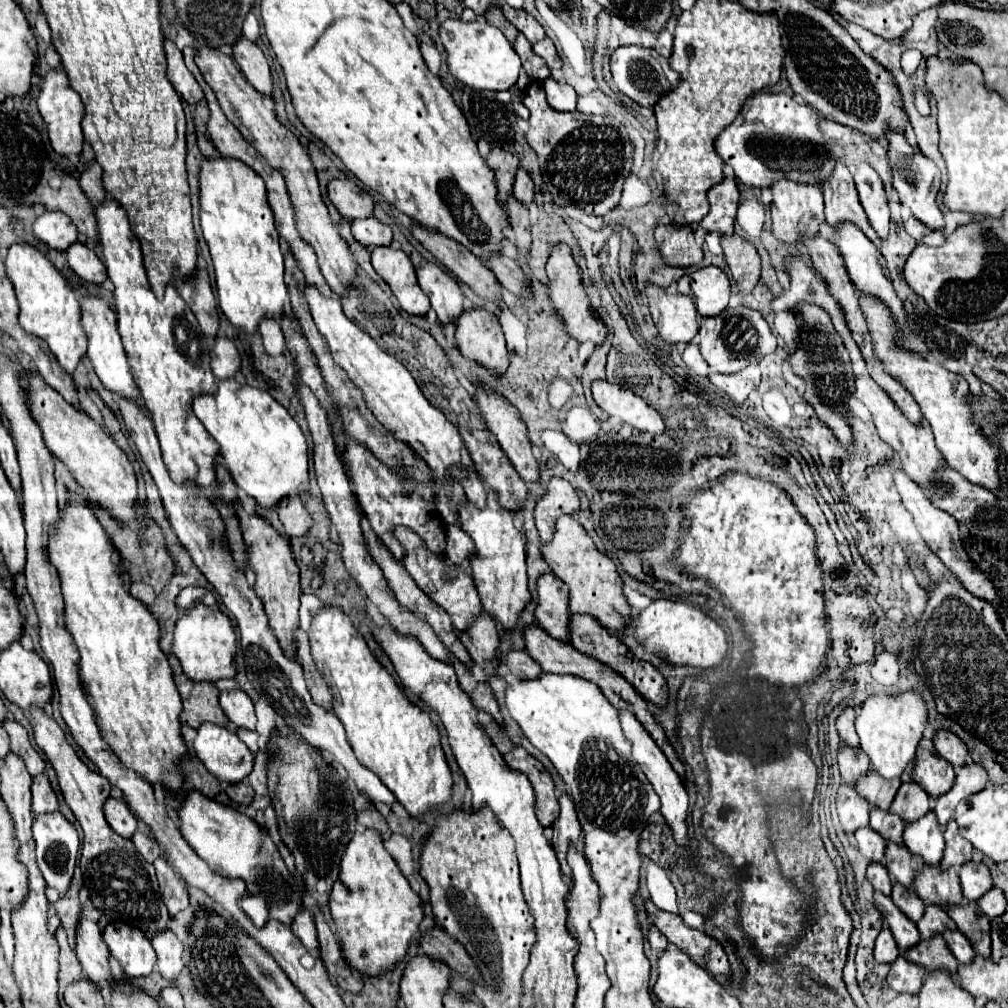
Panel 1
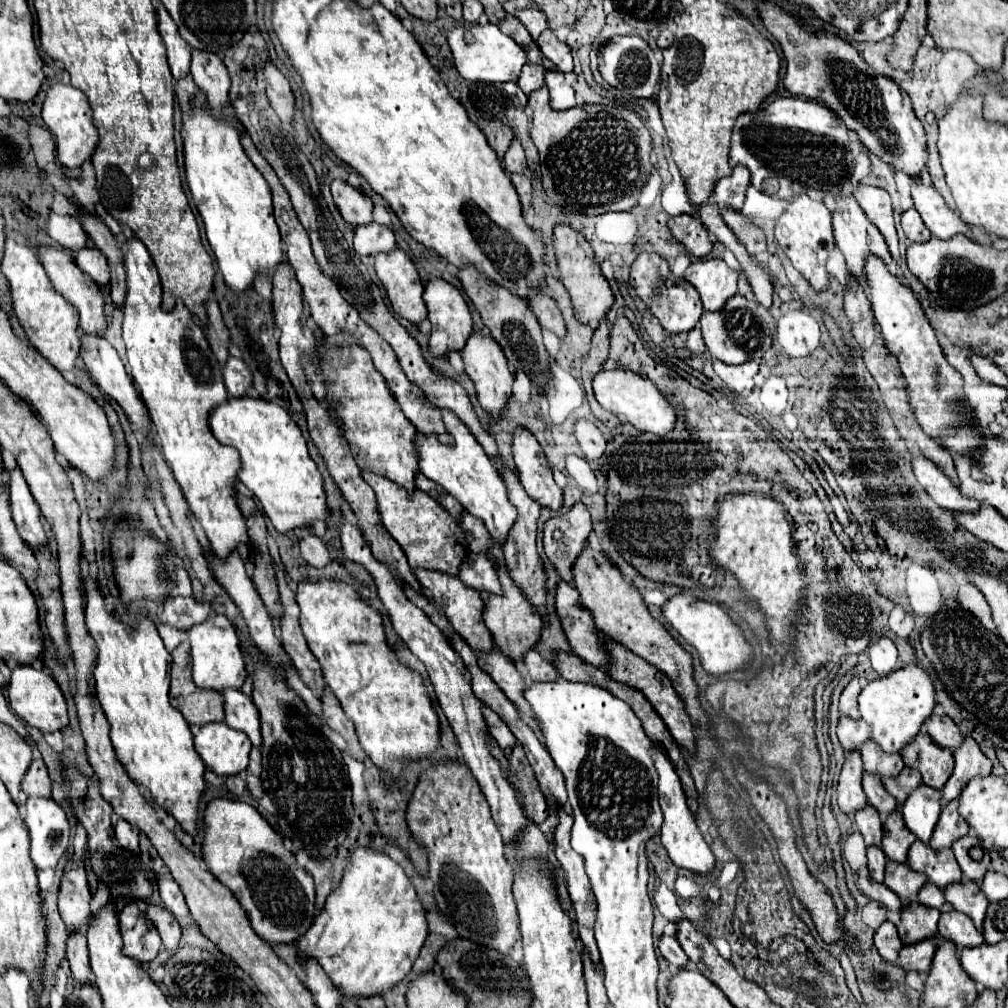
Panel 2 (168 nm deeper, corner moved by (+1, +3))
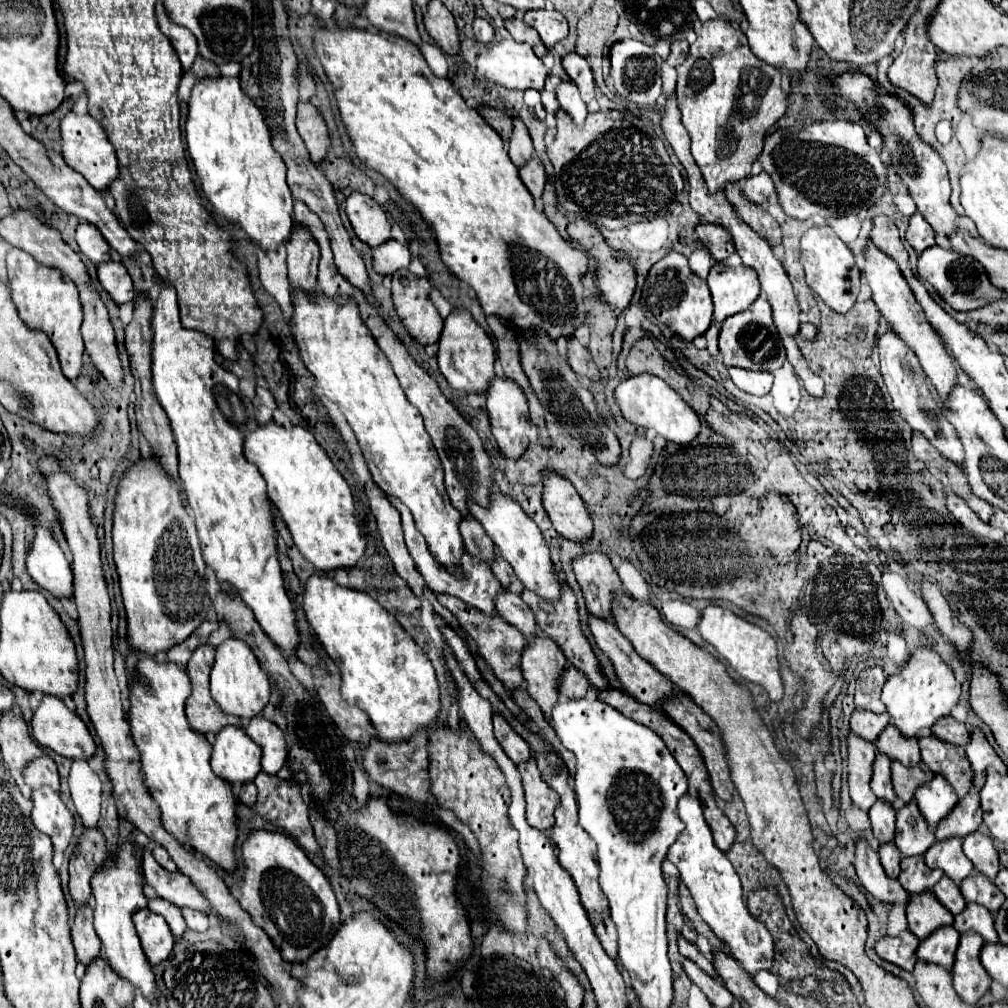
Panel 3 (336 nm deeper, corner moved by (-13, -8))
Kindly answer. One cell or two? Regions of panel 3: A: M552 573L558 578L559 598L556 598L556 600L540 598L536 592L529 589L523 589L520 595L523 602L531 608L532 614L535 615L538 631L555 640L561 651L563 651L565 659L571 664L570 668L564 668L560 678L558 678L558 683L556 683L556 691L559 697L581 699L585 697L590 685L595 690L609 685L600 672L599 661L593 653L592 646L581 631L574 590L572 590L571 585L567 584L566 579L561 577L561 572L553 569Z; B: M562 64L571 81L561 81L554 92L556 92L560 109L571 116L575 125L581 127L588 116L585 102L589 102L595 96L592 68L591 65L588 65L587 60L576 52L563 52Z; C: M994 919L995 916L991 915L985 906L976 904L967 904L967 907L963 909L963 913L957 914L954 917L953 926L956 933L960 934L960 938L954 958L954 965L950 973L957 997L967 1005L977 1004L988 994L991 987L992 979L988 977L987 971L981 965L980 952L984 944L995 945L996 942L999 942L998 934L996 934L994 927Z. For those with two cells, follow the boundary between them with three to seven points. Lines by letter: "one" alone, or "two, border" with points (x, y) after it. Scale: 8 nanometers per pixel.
A: two, border (571, 665), (580, 670), (590, 684)
B: two, border (572, 80), (579, 90), (580, 96), (585, 101)
C: two, border (960, 934), (963, 932), (974, 932), (985, 943)

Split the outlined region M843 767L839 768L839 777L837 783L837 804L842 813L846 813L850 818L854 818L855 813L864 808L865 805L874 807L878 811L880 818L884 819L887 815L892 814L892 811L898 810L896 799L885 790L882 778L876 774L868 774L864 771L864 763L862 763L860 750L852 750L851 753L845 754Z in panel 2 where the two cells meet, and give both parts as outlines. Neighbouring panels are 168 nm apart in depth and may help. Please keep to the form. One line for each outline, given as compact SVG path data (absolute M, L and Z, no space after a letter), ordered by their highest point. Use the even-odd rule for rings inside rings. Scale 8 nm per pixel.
M860 750L846 753L844 762L843 767L839 768L837 804L842 813L853 819L855 813L868 804L862 786L864 763Z
M864 771L862 786L868 805L873 806L874 810L878 811L880 818L884 819L887 815L892 814L892 811L899 809L896 799L885 790L882 778L878 775L868 774L868 771Z

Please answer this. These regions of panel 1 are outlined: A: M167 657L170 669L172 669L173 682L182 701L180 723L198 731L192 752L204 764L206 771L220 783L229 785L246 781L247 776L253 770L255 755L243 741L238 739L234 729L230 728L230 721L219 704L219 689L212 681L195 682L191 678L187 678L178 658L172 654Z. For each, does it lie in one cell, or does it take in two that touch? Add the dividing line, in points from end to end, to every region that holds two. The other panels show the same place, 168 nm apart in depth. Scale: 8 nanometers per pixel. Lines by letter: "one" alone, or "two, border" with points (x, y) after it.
A: two, border (229, 728), (206, 720), (197, 729)

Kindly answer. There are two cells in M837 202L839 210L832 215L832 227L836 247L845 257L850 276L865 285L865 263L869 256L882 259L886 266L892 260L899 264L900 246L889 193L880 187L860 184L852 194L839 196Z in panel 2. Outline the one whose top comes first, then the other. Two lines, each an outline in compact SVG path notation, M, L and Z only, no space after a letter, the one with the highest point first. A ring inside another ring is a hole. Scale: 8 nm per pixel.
M860 184L852 193L861 210L865 212L867 219L877 227L896 263L900 262L900 246L897 231L895 230L892 200L889 193L880 187Z
M853 194L839 196L837 199L838 209L832 215L832 227L835 237L836 247L839 248L844 255L846 266L849 270L850 276L854 277L856 281L865 285L865 263L869 256L875 256L885 262L888 266L892 263L892 257L889 253L885 239L881 232L867 219L865 212L858 206Z

